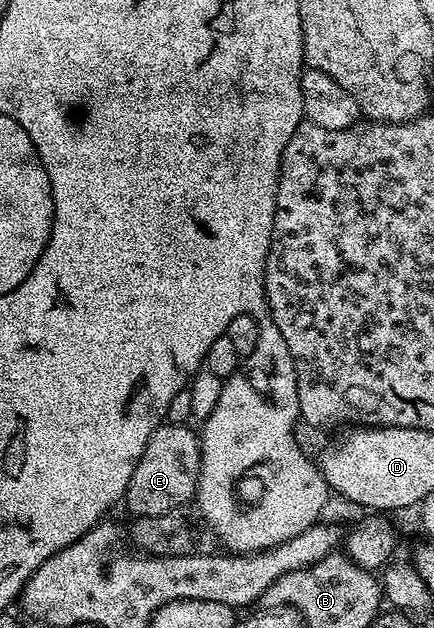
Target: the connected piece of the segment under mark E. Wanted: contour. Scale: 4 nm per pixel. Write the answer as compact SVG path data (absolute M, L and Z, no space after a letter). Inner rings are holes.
M162 423L147 439L147 447L131 475L131 483L127 487L123 498L123 505L133 512L134 518L145 516L166 515L168 512L175 512L185 507L185 504L192 502L197 496L197 480L201 470L201 442L198 434L190 430L190 426L172 425Z

